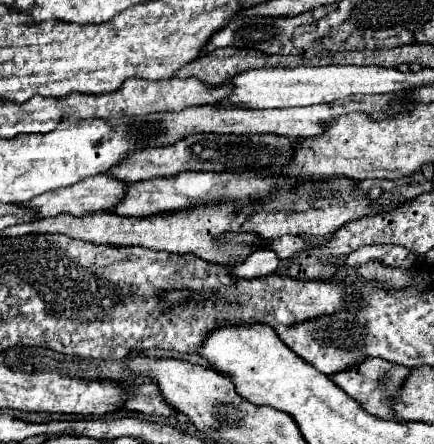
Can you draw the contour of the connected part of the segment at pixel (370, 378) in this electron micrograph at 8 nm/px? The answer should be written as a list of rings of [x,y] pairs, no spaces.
[[[370,358],[366,360],[362,366],[358,368],[352,368],[352,370],[344,370],[344,372],[338,372],[334,376],[330,376],[346,394],[350,394],[352,398],[356,398],[370,414],[378,416],[378,418],[388,418],[388,420],[396,420],[396,416],[392,416],[392,398],[398,394],[398,390],[402,388],[402,382],[408,378],[408,368],[404,366],[398,366],[398,364],[392,364],[392,362],[386,362],[382,358]]]

